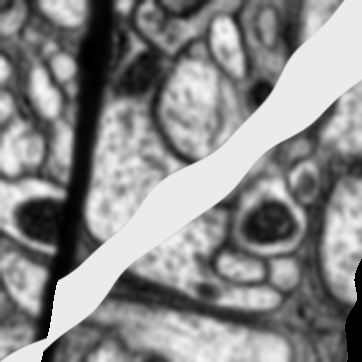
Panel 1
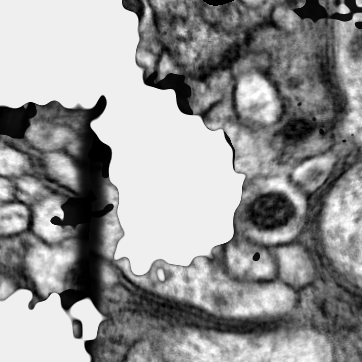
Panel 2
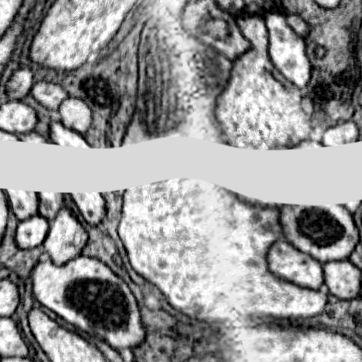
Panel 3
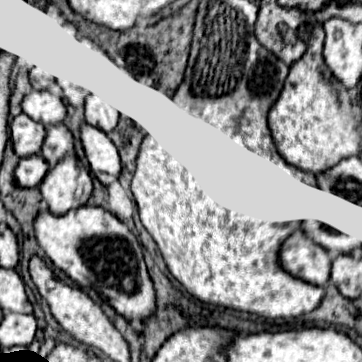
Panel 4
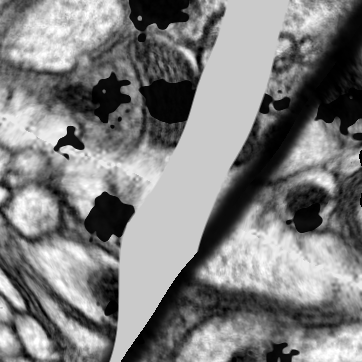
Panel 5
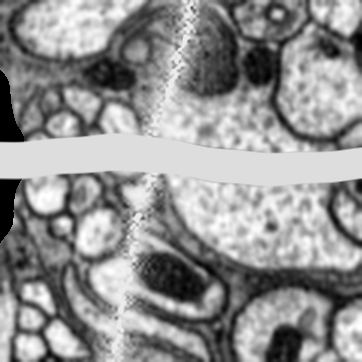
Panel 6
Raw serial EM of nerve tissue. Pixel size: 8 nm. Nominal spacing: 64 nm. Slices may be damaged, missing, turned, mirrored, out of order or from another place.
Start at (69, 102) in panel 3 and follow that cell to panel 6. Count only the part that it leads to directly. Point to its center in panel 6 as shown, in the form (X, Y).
(117, 121)

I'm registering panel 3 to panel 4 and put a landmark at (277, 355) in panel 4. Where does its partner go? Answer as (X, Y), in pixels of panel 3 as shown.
(281, 353)

